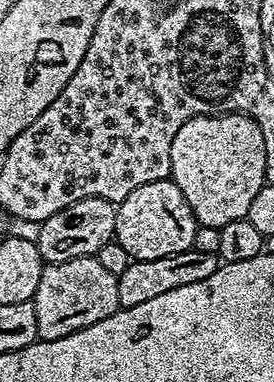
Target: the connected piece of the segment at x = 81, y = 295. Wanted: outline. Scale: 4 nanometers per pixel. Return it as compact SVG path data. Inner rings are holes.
M96 256L46 264L32 303L35 307L37 335L40 340L63 339L75 331L91 327L120 309L117 277L104 269Z

